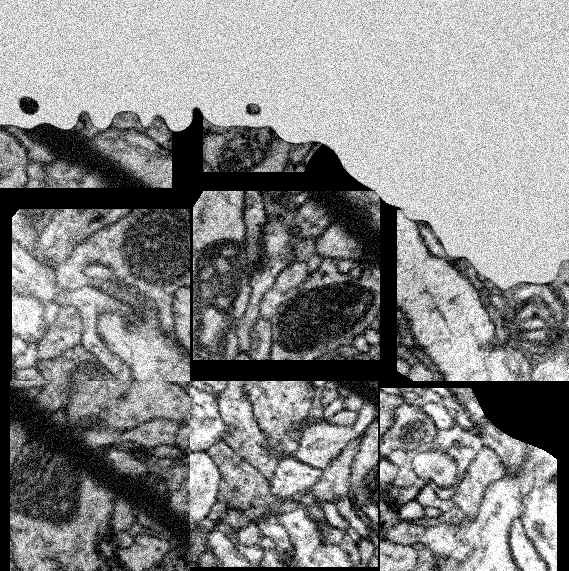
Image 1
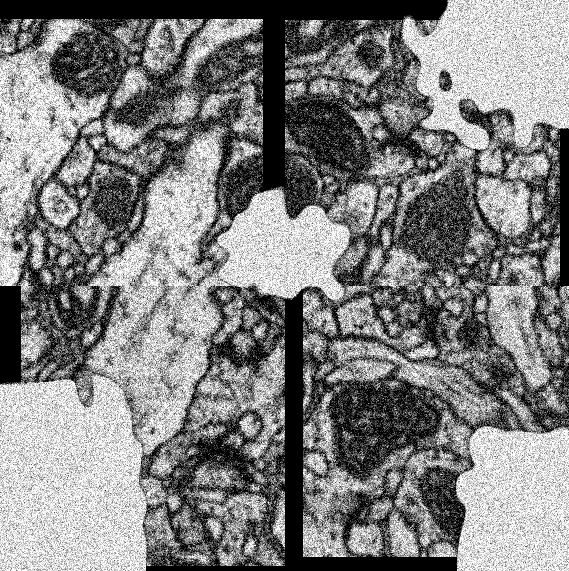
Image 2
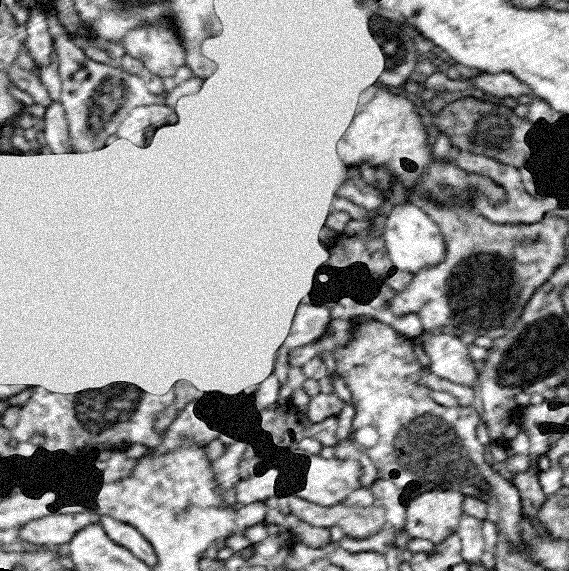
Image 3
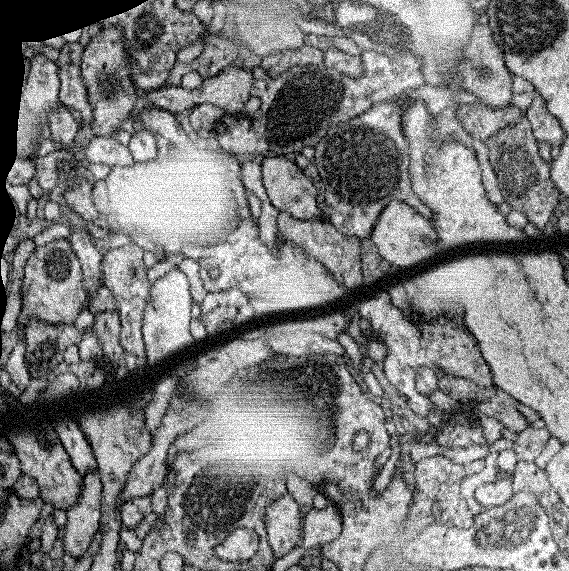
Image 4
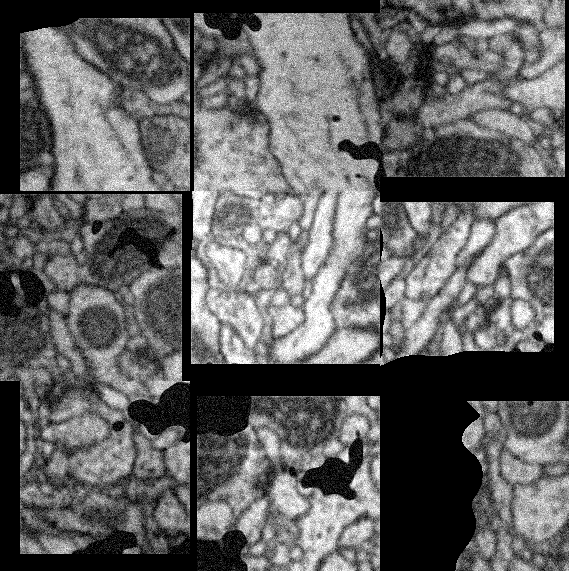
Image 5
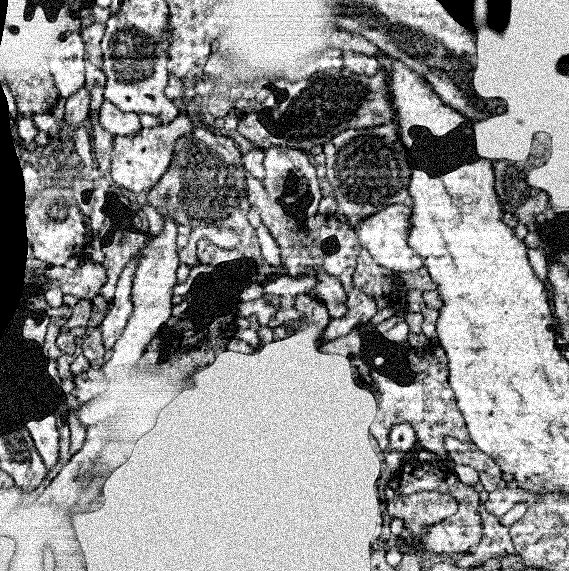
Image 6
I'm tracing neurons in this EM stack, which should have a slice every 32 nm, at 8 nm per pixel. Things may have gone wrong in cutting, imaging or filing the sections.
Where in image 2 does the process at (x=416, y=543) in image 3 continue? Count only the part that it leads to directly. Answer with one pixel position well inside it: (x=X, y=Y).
(x=538, y=201)

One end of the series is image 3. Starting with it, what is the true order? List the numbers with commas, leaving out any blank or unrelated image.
3, 1, 4, 2, 6, 5

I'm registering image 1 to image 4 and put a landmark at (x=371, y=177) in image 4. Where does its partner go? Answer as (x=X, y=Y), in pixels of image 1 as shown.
(x=166, y=259)

